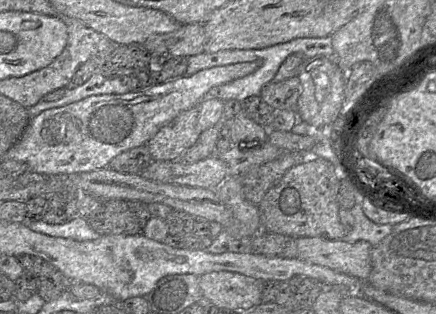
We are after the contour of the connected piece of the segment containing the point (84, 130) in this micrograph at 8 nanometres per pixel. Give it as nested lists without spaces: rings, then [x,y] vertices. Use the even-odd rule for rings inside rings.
[[[261,61],[242,62],[215,66],[188,76],[168,80],[164,83],[152,83],[141,91],[125,94],[91,95],[65,106],[52,108],[31,117],[21,138],[2,156],[27,165],[28,171],[37,176],[58,176],[89,172],[108,167],[111,160],[120,153],[146,144],[163,126],[171,122],[181,112],[198,106],[208,91],[219,85],[247,76],[256,71]]]

